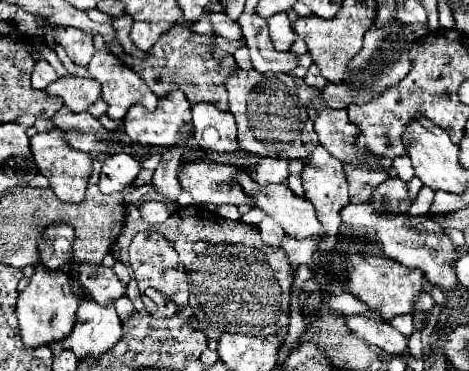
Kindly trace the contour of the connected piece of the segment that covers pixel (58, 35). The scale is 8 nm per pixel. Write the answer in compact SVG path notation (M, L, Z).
M53 26L53 32L55 32L55 42L59 42L65 48L67 56L75 64L79 64L79 66L89 64L89 60L95 54L91 34L85 34L83 30L77 30L77 28L71 28L71 26L63 26L63 28Z

